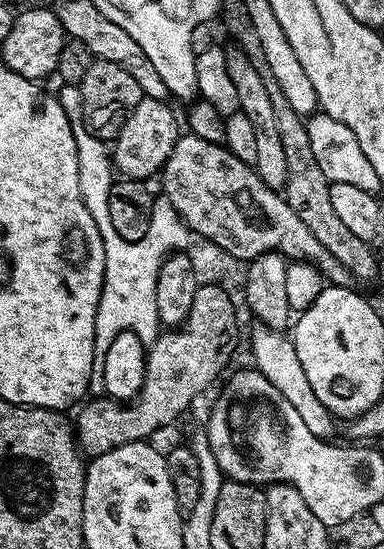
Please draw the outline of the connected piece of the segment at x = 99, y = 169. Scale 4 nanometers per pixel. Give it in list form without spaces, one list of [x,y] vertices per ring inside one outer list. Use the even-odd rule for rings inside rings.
[[[65,85],[60,88],[59,98],[63,105],[63,113],[71,121],[71,133],[75,133],[75,149],[79,161],[79,189],[91,217],[95,217],[95,225],[99,225],[99,233],[105,250],[105,280],[99,297],[99,309],[95,317],[95,349],[93,350],[93,372],[89,378],[89,391],[100,392],[103,388],[103,357],[107,353],[107,345],[115,341],[115,337],[124,331],[135,333],[142,343],[149,345],[159,334],[159,320],[155,305],[155,281],[163,261],[169,255],[186,250],[190,240],[189,227],[175,213],[171,201],[164,197],[153,200],[151,225],[139,241],[127,241],[115,233],[115,225],[111,225],[111,217],[107,213],[107,197],[109,189],[115,182],[115,171],[111,166],[111,151],[106,140],[95,137],[83,125],[83,101],[81,88],[77,85]]]

